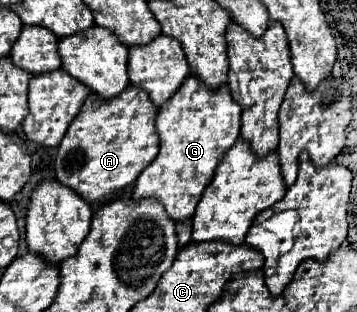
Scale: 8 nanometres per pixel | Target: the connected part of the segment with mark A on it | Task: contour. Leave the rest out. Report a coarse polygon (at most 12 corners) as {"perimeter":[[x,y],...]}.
{"perimeter":[[141,88],[89,94],[55,178],[89,204],[133,186],[159,152]]}

